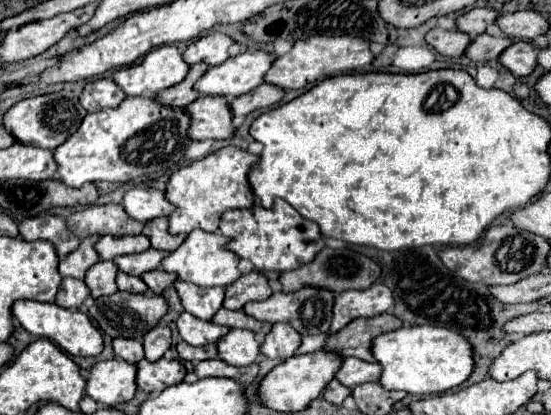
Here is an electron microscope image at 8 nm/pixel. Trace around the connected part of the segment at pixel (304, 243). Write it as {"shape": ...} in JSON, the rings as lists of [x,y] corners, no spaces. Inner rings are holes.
{"shape":[[[276,199],[272,209],[252,205],[250,209],[232,209],[226,211],[220,219],[220,233],[230,241],[224,245],[228,251],[234,251],[240,259],[254,263],[258,271],[292,271],[298,269],[324,247],[322,235],[316,223],[302,219],[286,201]]]}

